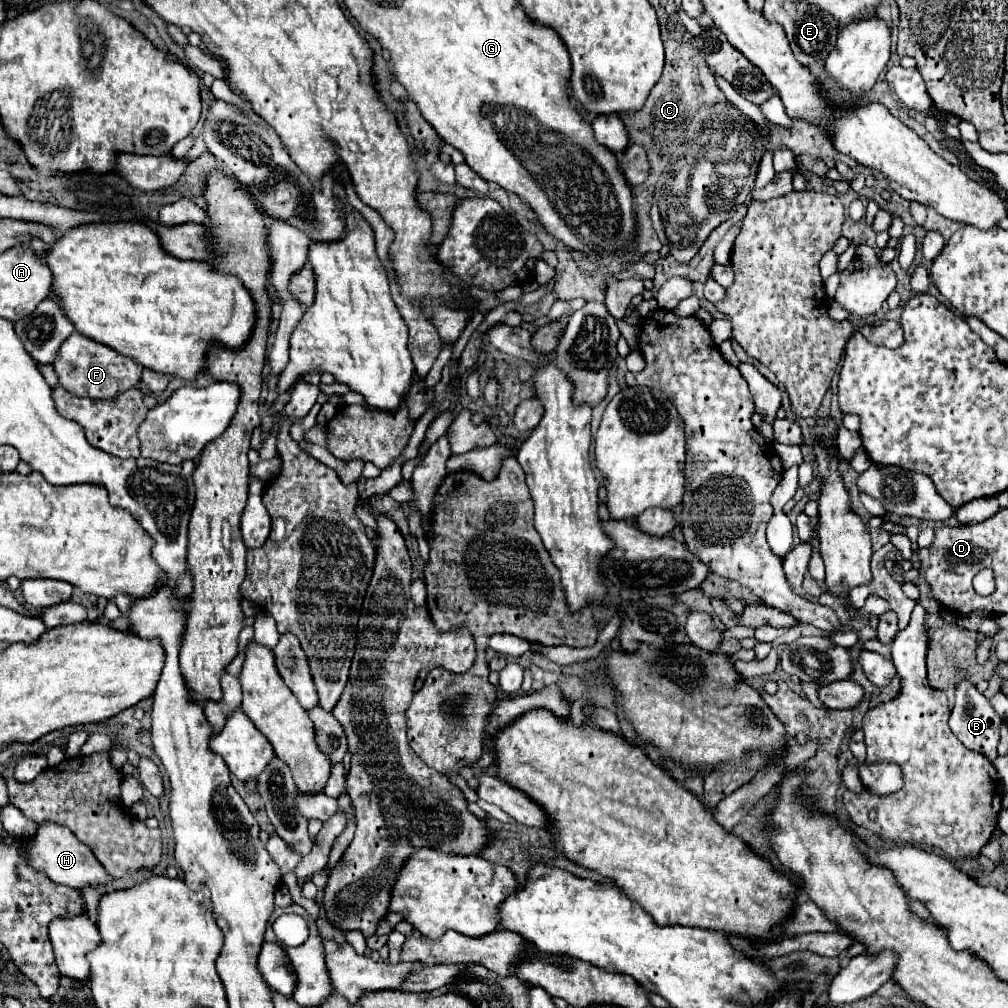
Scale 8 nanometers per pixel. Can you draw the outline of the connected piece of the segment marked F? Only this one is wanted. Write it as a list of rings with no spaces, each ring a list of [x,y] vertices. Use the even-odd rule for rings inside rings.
[[[73,332],[59,348],[57,358],[51,364],[55,368],[55,374],[59,378],[59,384],[73,396],[83,398],[97,398],[97,400],[109,400],[115,398],[131,388],[137,388],[141,380],[141,370],[135,360],[117,354],[113,348],[99,344],[79,332]]]

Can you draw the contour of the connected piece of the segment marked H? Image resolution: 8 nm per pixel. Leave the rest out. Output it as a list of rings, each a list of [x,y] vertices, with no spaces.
[[[41,822],[37,832],[31,838],[21,838],[21,840],[15,842],[15,846],[33,870],[45,872],[57,884],[79,890],[83,886],[103,884],[103,882],[109,880],[109,874],[95,860],[93,852],[85,844],[81,844],[73,836],[73,832],[69,832],[69,828],[65,828],[65,826],[59,826],[59,824],[53,824],[53,822]]]

